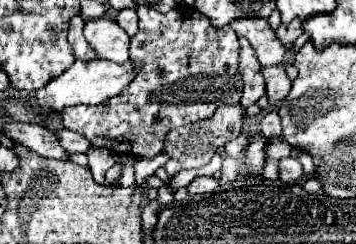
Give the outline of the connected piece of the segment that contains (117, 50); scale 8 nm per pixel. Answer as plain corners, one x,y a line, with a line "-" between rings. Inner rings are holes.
98,17
86,21
84,37
96,49
98,57
110,59
114,63
128,61
130,37
114,19

